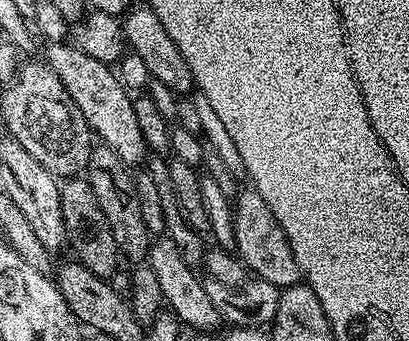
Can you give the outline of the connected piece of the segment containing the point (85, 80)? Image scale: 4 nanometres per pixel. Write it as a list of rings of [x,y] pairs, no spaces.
[[[51,42],[46,49],[45,62],[62,81],[99,142],[112,150],[128,167],[135,167],[136,164],[139,166],[148,153],[146,140],[136,120],[133,98],[113,68],[70,43]]]

